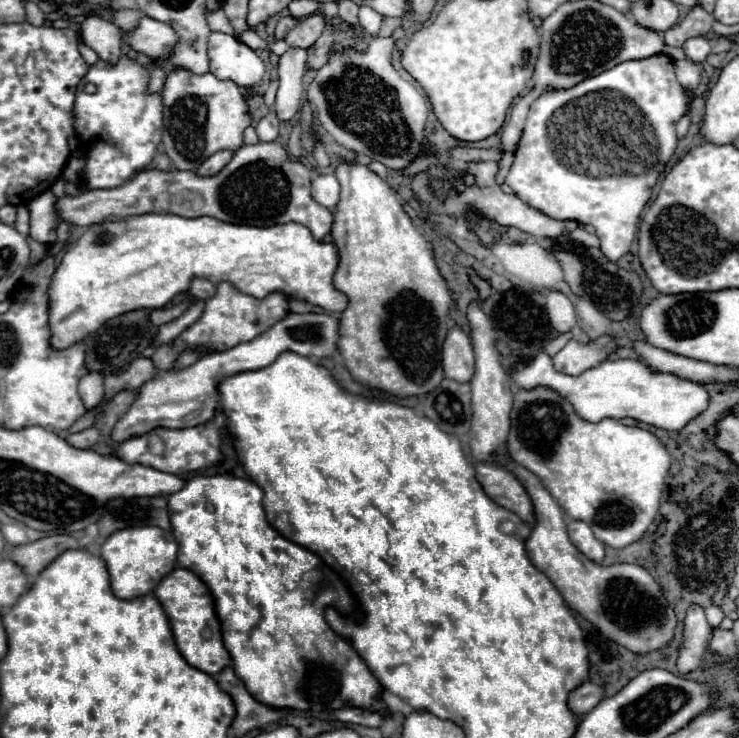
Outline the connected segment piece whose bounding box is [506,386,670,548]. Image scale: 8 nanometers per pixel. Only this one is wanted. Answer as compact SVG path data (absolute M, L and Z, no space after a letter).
M536 386L530 390L520 388L514 394L510 434L506 444L510 458L522 464L526 470L534 472L546 484L564 512L574 520L586 522L592 528L594 536L606 546L624 548L640 540L658 512L664 480L670 470L670 454L652 432L640 426L624 426L612 418L586 422L576 416L572 404L558 392L546 386Z

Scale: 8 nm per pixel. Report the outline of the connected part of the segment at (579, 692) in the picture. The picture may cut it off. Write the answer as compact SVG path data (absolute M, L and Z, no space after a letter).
M582 682L578 688L574 688L568 694L568 708L578 714L584 716L586 712L590 712L598 702L602 700L602 688L592 684L592 682Z

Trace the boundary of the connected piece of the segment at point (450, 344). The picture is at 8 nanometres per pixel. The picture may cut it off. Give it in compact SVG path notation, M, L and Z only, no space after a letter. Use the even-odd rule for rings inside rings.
M458 326L452 328L444 340L442 368L444 376L456 382L468 382L474 374L474 350L470 348L470 338Z

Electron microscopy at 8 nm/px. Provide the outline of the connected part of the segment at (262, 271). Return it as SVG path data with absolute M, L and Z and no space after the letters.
M148 212L148 214L140 214L140 216L128 216L128 218L106 218L102 224L92 224L74 244L68 244L66 248L66 254L62 256L62 262L58 264L56 272L52 274L52 280L50 280L50 286L48 286L48 326L52 328L52 336L50 336L50 346L54 350L64 350L64 348L70 348L78 342L82 342L86 336L94 334L104 322L124 314L124 312L130 312L130 310L140 310L140 308L148 308L148 310L156 310L156 308L166 308L172 298L178 294L178 292L186 292L190 288L190 282L194 278L206 278L214 284L222 282L222 280L230 280L240 292L246 292L254 298L264 298L266 294L274 292L274 290L280 290L284 292L288 298L302 298L310 304L316 304L320 308L324 308L326 312L342 312L342 308L346 308L346 296L342 296L342 292L334 292L334 286L332 286L332 276L334 276L334 268L338 266L338 254L334 252L334 244L320 244L318 240L314 240L312 232L302 226L302 224L296 224L296 222L288 222L288 224L276 224L276 226L270 226L270 228L256 228L256 226L236 226L236 224L226 224L222 220L214 220L214 218L208 218L208 216L202 216L202 218L194 218L194 220L186 220L182 216L176 216L176 214L166 214L166 212Z

